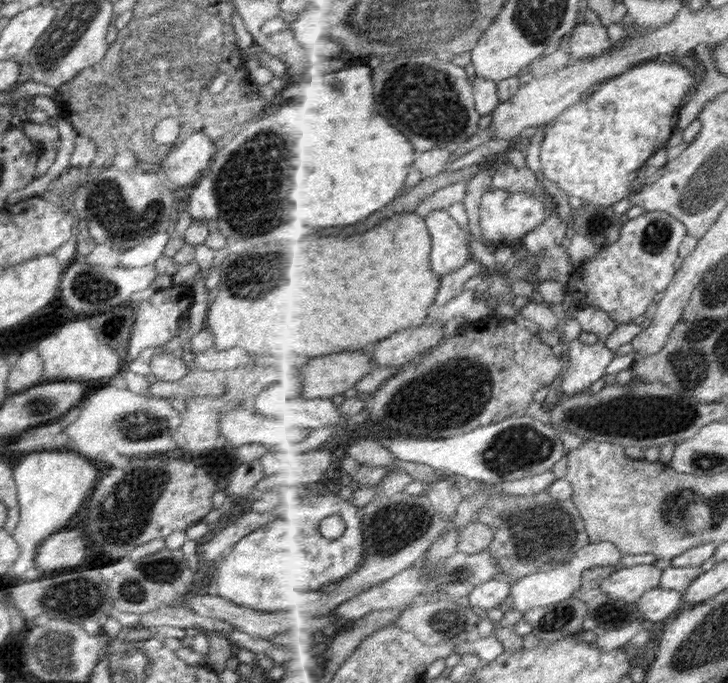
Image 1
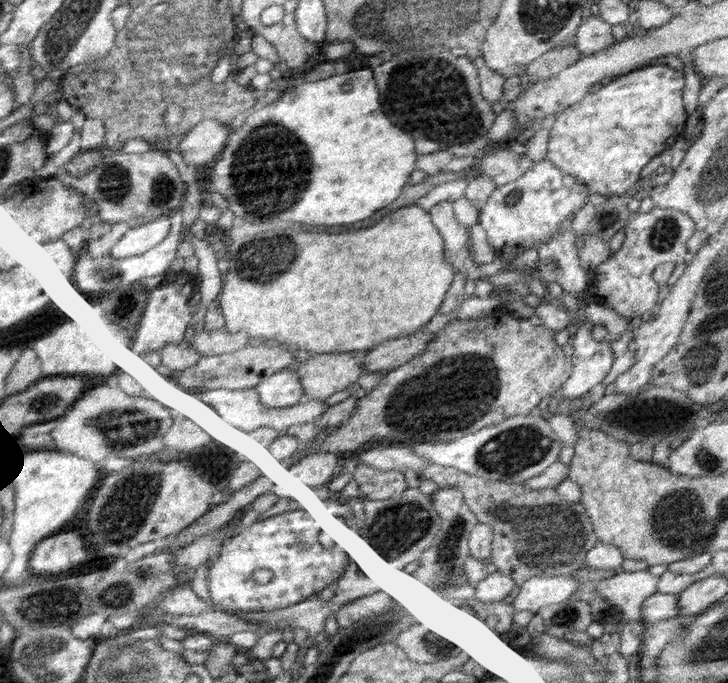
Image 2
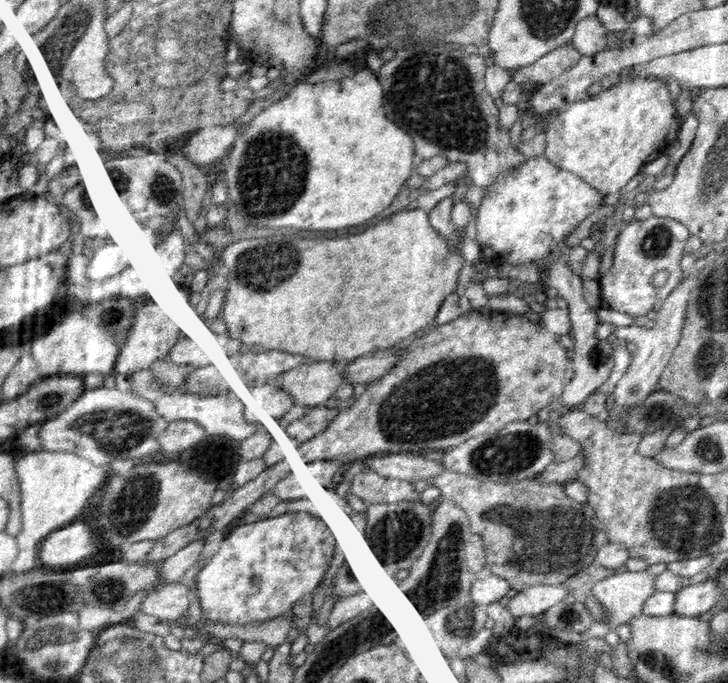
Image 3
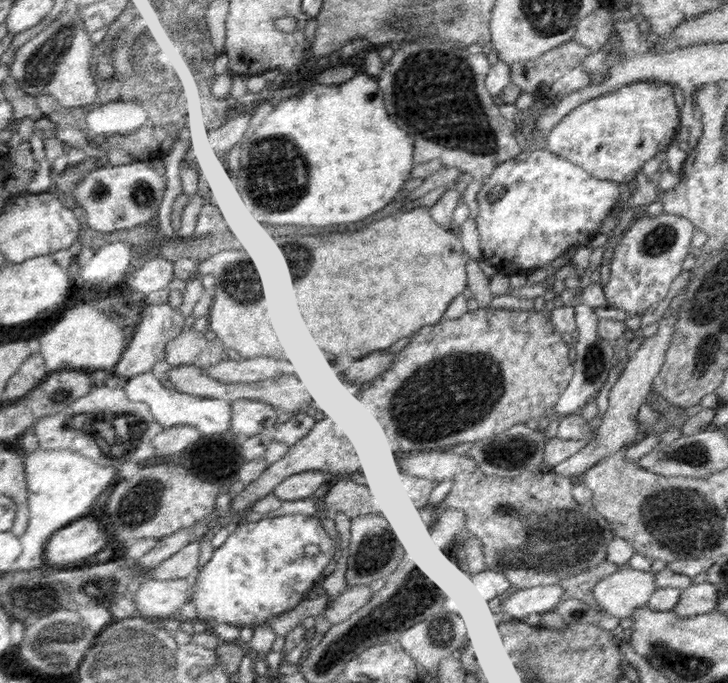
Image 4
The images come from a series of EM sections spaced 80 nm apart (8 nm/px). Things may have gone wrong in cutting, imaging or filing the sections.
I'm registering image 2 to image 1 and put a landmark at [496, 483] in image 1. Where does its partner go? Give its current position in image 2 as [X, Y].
[503, 481]

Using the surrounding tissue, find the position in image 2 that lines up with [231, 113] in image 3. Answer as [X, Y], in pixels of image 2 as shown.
[232, 110]

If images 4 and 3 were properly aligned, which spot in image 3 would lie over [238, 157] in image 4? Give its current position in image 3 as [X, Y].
[237, 157]

